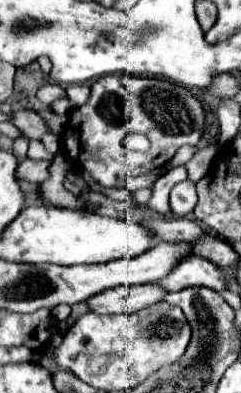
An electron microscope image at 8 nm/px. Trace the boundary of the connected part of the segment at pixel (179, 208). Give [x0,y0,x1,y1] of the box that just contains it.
[171,179,197,217]

